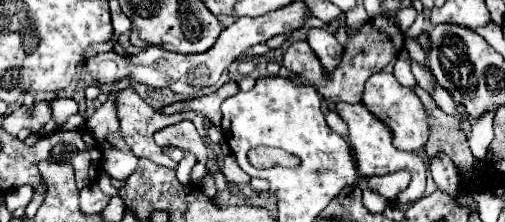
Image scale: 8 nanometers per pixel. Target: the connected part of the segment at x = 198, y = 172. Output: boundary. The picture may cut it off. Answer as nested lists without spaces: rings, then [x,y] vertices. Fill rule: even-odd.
[[[190,121],[176,123],[172,127],[164,127],[154,135],[160,147],[178,147],[182,151],[192,151],[196,155],[196,165],[192,169],[191,183],[198,185],[207,173],[208,149],[198,135],[196,127]]]

